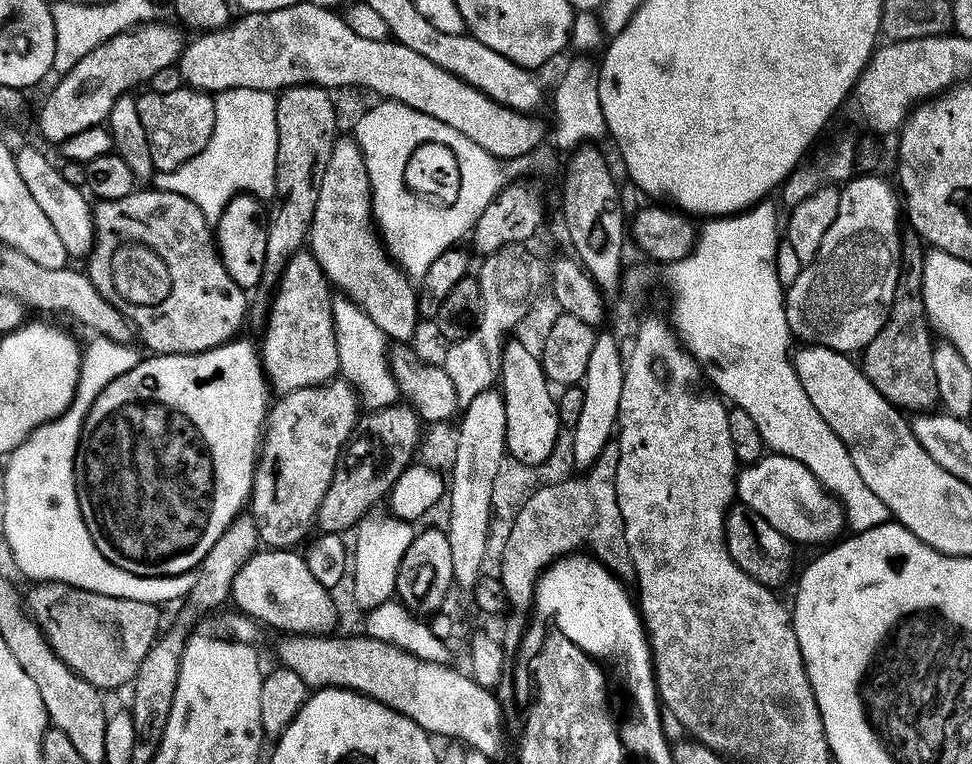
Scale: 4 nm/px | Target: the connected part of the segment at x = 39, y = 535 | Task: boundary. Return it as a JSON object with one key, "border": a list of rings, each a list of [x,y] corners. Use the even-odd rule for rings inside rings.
{"border":[[[96,336],[82,348],[80,377],[76,395],[61,416],[38,426],[7,457],[2,478],[6,482],[6,514],[2,517],[4,540],[12,551],[12,560],[32,582],[72,584],[87,592],[145,600],[151,604],[167,605],[167,600],[187,597],[196,581],[195,571],[177,576],[139,576],[130,574],[114,562],[102,558],[98,546],[86,530],[76,493],[76,447],[90,406],[114,378],[126,374],[140,363],[141,353],[111,340]]]}

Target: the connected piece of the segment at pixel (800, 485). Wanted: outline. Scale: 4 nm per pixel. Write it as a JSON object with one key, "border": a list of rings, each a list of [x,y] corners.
{"border":[[[781,452],[765,454],[758,462],[741,467],[736,478],[736,495],[739,503],[752,512],[764,513],[766,522],[770,522],[778,534],[797,545],[835,541],[846,528],[843,504],[824,489],[805,464]]]}

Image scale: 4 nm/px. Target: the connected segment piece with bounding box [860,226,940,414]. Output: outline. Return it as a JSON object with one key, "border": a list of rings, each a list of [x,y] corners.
{"border":[[[911,226],[900,237],[900,266],[894,302],[882,331],[862,350],[860,365],[864,376],[884,398],[897,408],[913,413],[927,413],[939,405],[938,380],[934,371],[932,330],[920,297],[926,248]]]}

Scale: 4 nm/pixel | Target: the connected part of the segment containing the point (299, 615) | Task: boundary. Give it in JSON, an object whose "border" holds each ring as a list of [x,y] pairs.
{"border":[[[264,548],[254,552],[239,568],[232,582],[231,601],[240,612],[253,620],[280,630],[282,634],[323,635],[331,633],[338,620],[338,610],[332,598],[333,593],[312,576],[304,557],[293,549]]]}

